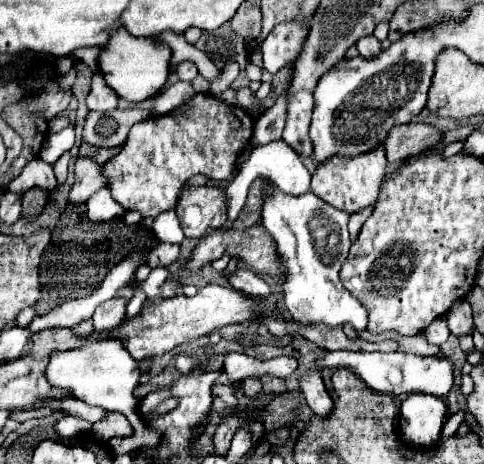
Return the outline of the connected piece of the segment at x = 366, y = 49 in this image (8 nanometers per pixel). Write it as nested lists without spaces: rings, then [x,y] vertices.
[[[366,36],[366,38],[358,40],[356,46],[358,46],[360,56],[364,56],[364,58],[374,58],[374,56],[378,56],[382,52],[382,42],[378,38],[374,38],[374,36]]]

